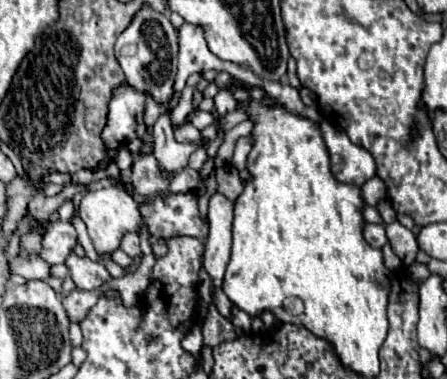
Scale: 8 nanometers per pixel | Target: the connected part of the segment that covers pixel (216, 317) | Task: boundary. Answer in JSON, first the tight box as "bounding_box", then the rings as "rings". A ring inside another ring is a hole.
{"bounding_box":[203,304,237,346],"rings":[[[211,304],[209,306],[209,314],[207,314],[207,320],[203,324],[203,346],[217,346],[221,342],[225,342],[225,338],[237,338],[235,330],[233,330],[233,324],[229,320],[225,320],[217,308]]]}

